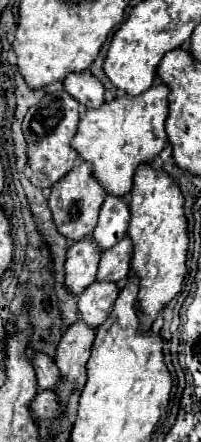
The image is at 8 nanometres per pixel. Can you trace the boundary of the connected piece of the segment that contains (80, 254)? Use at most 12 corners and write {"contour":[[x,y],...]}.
{"contour":[[93,241],[67,249],[65,281],[79,295],[97,275]]}

